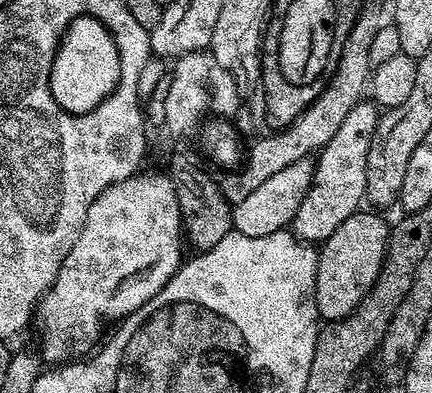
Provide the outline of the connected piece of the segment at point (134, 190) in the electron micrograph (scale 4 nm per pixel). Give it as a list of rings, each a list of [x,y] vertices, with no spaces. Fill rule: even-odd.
[[[135,174],[108,186],[88,206],[88,218],[84,218],[80,238],[68,250],[56,282],[38,301],[36,324],[38,320],[38,332],[42,335],[40,355],[47,365],[61,366],[85,357],[99,343],[98,327],[102,320],[118,322],[129,316],[144,306],[182,267],[183,224],[173,183],[166,174],[142,175]]]

